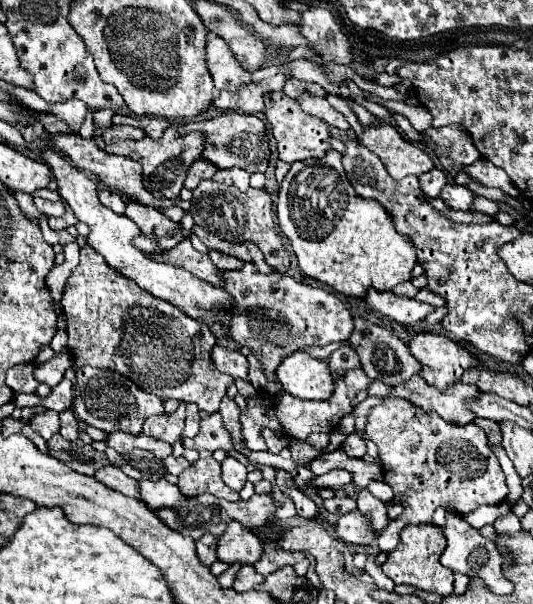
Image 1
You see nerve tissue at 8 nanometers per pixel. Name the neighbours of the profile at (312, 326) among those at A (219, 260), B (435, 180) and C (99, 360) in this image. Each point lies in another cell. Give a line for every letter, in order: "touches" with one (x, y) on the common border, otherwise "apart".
A: touches (235, 269)
B: apart
C: touches (209, 327)

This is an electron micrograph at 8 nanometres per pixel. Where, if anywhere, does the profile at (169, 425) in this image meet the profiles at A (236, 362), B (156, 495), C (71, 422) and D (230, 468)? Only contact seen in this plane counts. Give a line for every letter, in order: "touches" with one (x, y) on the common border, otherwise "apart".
A: apart
B: apart
C: apart
D: apart

